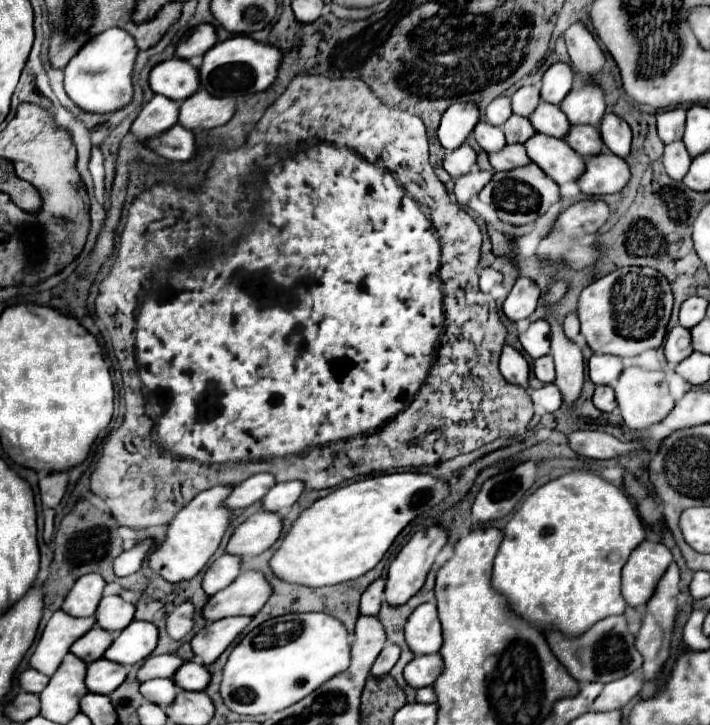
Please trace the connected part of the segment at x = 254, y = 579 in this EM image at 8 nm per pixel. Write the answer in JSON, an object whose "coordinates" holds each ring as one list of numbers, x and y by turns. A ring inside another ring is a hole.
{"coordinates":[[242,572,230,586,210,596,202,608,202,616,208,622,216,622,226,616,254,616,268,596,270,586,260,572]]}

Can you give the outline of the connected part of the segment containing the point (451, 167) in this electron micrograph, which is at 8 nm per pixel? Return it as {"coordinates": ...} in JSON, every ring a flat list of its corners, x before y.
{"coordinates":[[462,144,460,148,448,152,446,158,444,158,444,170,452,178,458,178,462,174,468,174,474,164,476,164,476,152,468,144]]}

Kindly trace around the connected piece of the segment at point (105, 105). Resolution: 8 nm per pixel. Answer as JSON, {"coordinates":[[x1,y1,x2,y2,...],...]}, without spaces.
{"coordinates":[[110,28,104,30,104,34,98,34,92,38,92,42,86,42,84,48,78,50,76,56,72,56,72,62,64,68,64,88,66,94,88,112,114,112,126,106,132,100,132,68,134,58,138,54,138,48,134,44,134,38,120,30]]}

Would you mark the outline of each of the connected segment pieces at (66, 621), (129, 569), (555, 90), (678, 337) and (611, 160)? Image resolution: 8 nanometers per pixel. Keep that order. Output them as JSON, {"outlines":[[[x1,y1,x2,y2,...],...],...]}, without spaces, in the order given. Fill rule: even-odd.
{"outlines":[[[62,610,54,612,38,640,34,654,30,656,30,668,46,676,52,676,60,666,62,658,68,654,70,646,94,624,96,624,94,616,74,618,70,614,64,614]],[[144,540,144,542,138,542,132,550,122,552,114,562,114,574,122,578,122,576,130,576,136,570,140,570,140,564,152,550,152,544,154,544,152,540]],[[564,62,552,64,542,76,542,94,540,98,550,104,560,104,564,96,572,90,572,68]],[[676,326,666,334,664,340,664,350,666,350,666,358,674,364,682,362,684,358,688,358,692,354,692,342,690,342,690,330,686,330,684,326]],[[602,152,586,160,586,170,576,180,578,188,588,196,616,194,630,180,630,170,622,158,612,152]]]}

